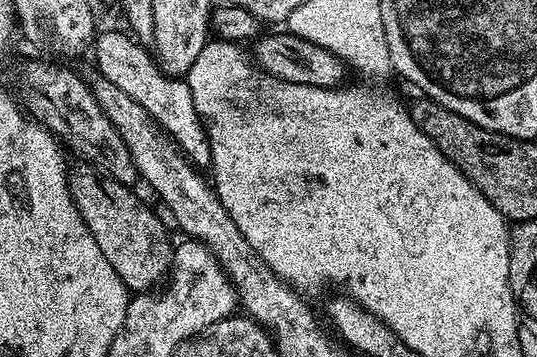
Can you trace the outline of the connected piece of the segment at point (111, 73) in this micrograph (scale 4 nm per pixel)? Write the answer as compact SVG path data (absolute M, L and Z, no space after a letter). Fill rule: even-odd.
M102 30L94 40L94 51L93 59L100 73L147 110L194 166L208 166L211 163L210 141L201 116L195 111L193 89L188 80L167 76L158 67L148 48L123 31Z

